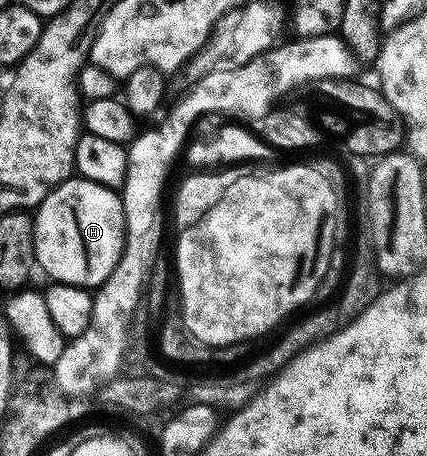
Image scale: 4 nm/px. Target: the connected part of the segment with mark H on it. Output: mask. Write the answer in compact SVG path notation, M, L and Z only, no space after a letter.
M81 177L68 178L48 192L33 220L34 257L53 282L97 289L116 269L127 229L122 195L115 188Z

